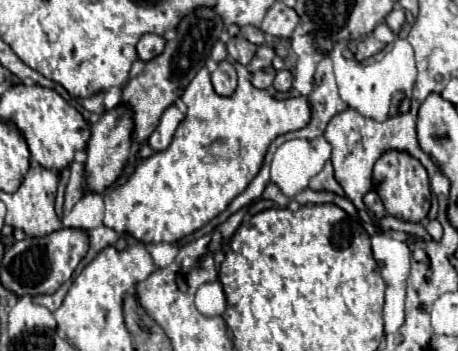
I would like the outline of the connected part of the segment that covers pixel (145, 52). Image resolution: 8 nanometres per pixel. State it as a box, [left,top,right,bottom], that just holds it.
[137,34,165,62]

